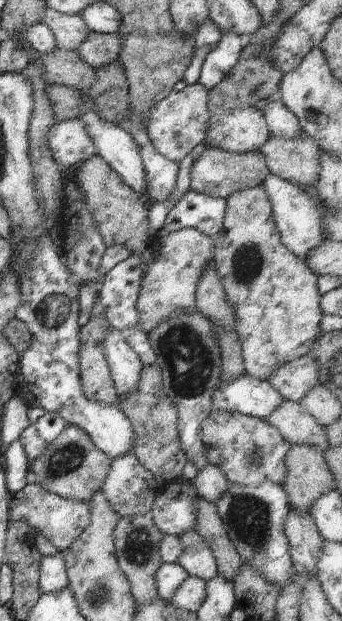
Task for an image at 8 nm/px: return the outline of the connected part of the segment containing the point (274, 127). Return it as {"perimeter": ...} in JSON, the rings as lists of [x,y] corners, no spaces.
{"perimeter":[[[278,97],[269,99],[261,106],[262,117],[271,136],[296,139],[301,128],[296,117],[281,103]]]}

